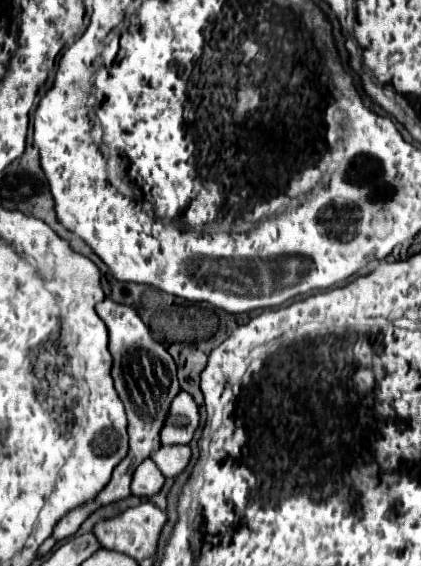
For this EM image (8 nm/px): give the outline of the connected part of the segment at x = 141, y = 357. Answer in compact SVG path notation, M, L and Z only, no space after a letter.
M106 297L96 307L96 313L106 323L108 335L110 335L108 349L112 355L112 379L114 379L114 387L120 395L120 401L126 407L130 451L116 465L110 483L102 489L102 493L98 493L98 497L94 497L94 501L86 501L86 505L78 505L78 509L72 509L72 513L66 513L66 517L62 517L58 521L58 525L54 525L52 539L56 539L56 541L62 541L62 539L68 539L70 535L74 535L78 531L78 527L82 525L82 521L90 513L94 513L98 507L130 495L130 477L132 477L134 469L140 465L140 461L150 457L150 453L160 447L158 433L160 433L162 423L168 415L170 401L180 391L174 359L158 341L152 339L150 329L142 323L138 313L130 305L122 305L122 303L116 303L110 297Z

